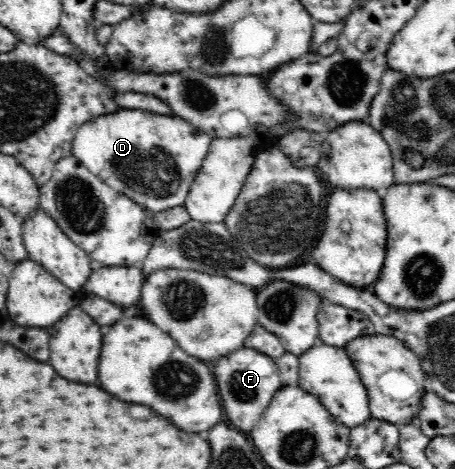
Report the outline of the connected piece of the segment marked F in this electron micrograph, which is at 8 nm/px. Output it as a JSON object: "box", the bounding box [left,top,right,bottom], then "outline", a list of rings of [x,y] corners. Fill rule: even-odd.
{"box":[213,347,282,431],"outline":[[[247,347],[237,349],[215,361],[213,371],[225,417],[229,417],[229,421],[243,431],[249,431],[256,424],[273,395],[282,386],[274,358]]]}

